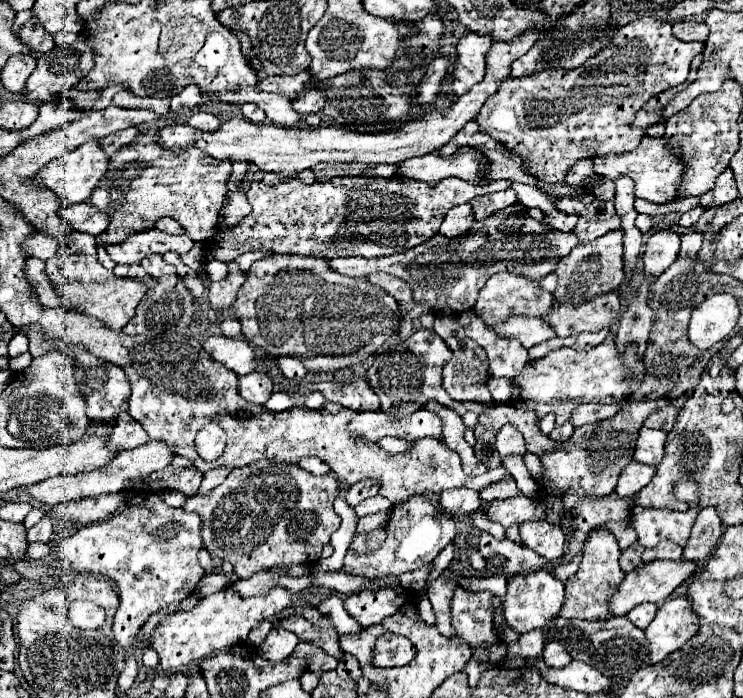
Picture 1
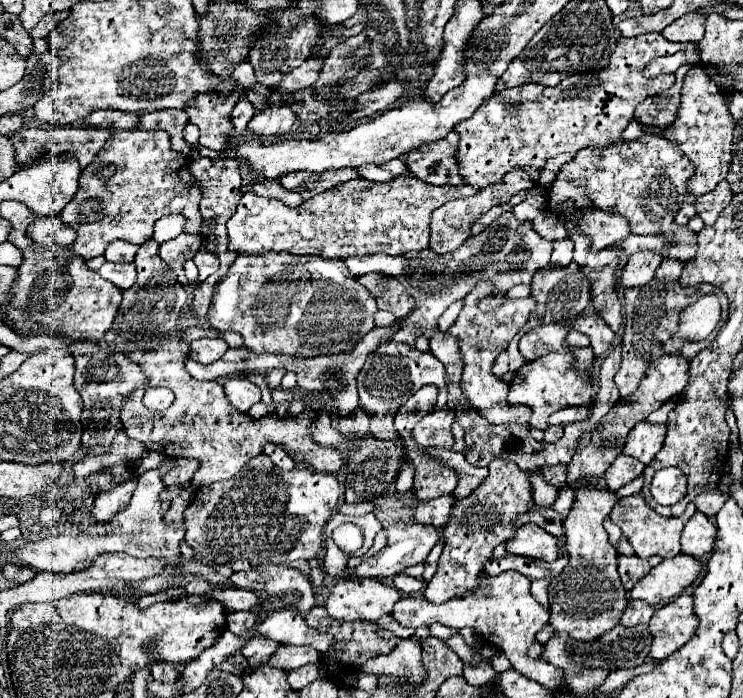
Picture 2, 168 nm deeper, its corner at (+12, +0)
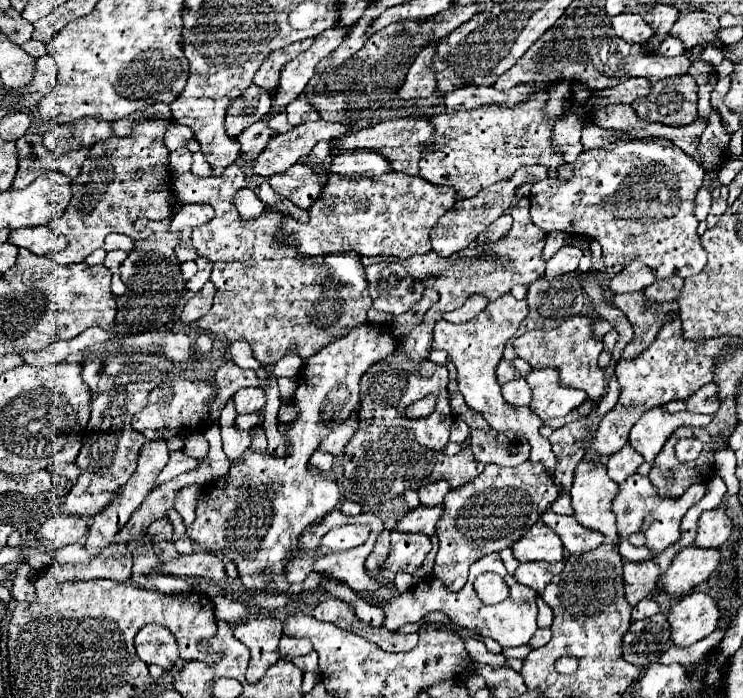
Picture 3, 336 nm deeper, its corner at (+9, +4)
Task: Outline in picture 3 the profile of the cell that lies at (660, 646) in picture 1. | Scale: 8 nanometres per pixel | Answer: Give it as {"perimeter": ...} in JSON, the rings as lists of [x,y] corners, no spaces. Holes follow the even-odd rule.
{"perimeter":[[[703,592],[683,596],[667,614],[673,646],[685,648],[709,636],[719,624],[719,608],[715,600]]]}

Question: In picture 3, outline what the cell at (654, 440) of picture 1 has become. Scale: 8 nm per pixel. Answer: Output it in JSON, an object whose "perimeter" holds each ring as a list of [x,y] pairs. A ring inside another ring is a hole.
{"perimeter":[[[651,408],[631,428],[629,444],[645,460],[651,462],[661,452],[665,440],[679,426],[707,426],[711,422],[711,418],[713,416],[705,416],[705,414],[691,414],[691,412],[669,414],[669,412],[663,412],[661,408]]]}

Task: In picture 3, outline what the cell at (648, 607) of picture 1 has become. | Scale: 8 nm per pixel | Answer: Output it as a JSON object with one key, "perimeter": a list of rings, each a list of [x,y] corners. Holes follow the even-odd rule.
{"perimeter":[[[643,598],[637,606],[633,606],[633,612],[631,612],[631,618],[633,620],[643,620],[643,618],[649,618],[653,614],[659,612],[659,606],[657,602],[653,602],[651,598]]]}

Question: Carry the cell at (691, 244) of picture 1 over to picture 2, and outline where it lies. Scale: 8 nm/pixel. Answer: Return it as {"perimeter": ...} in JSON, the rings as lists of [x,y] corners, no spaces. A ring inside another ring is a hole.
{"perimeter":[[[662,260],[662,264],[656,270],[656,278],[658,280],[668,280],[668,282],[676,282],[682,274],[682,262],[680,260]]]}

